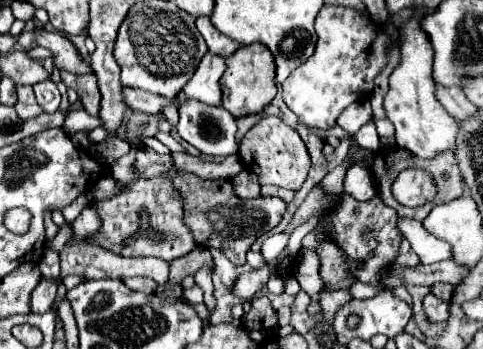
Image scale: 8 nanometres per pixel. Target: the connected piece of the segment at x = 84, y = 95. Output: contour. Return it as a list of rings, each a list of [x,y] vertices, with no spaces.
[[[62,71],[62,81],[66,83],[66,87],[70,87],[70,89],[74,89],[78,93],[84,109],[90,115],[98,115],[98,109],[100,109],[100,91],[96,87],[96,75],[94,73],[88,73],[84,77],[76,77],[74,73]]]

